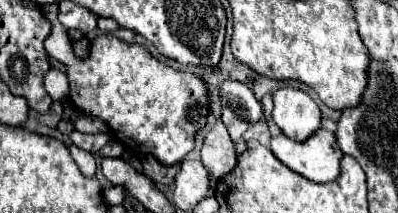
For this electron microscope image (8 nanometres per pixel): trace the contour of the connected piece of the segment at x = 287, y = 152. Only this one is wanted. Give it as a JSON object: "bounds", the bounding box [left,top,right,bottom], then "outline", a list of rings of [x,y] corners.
{"bounds":[272,129,344,183],"outline":[[[320,129],[308,141],[296,143],[286,135],[272,139],[272,153],[286,167],[314,183],[330,183],[340,175],[344,153],[338,149],[334,133]]]}

